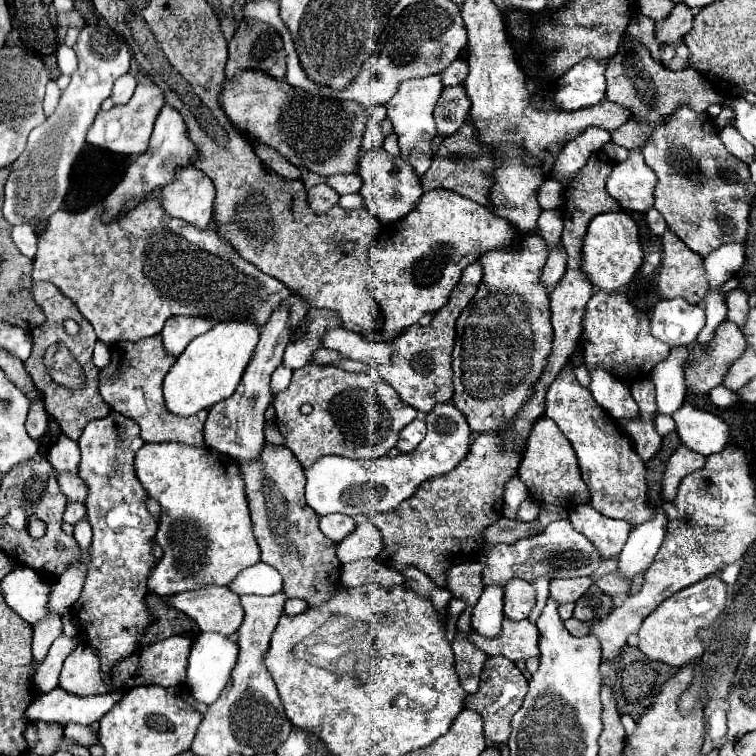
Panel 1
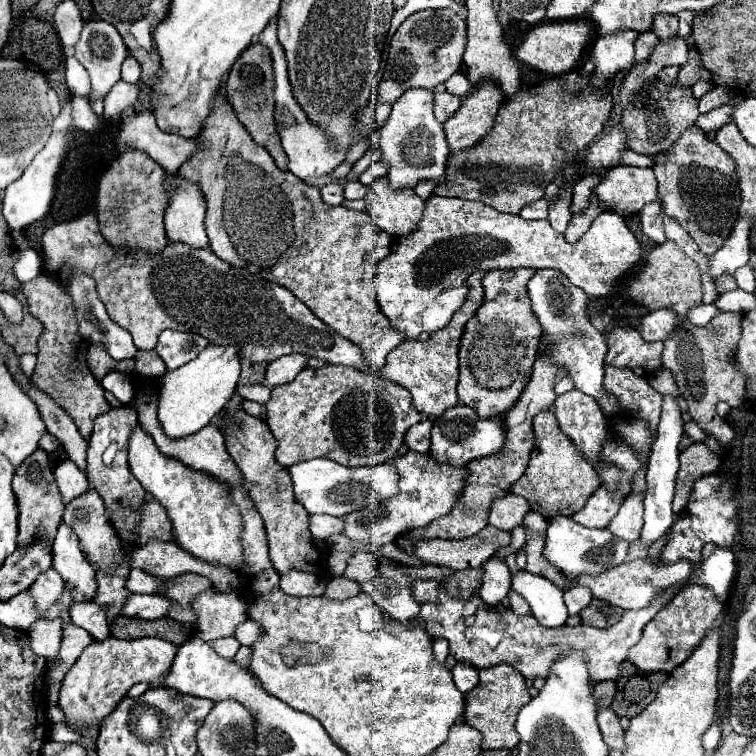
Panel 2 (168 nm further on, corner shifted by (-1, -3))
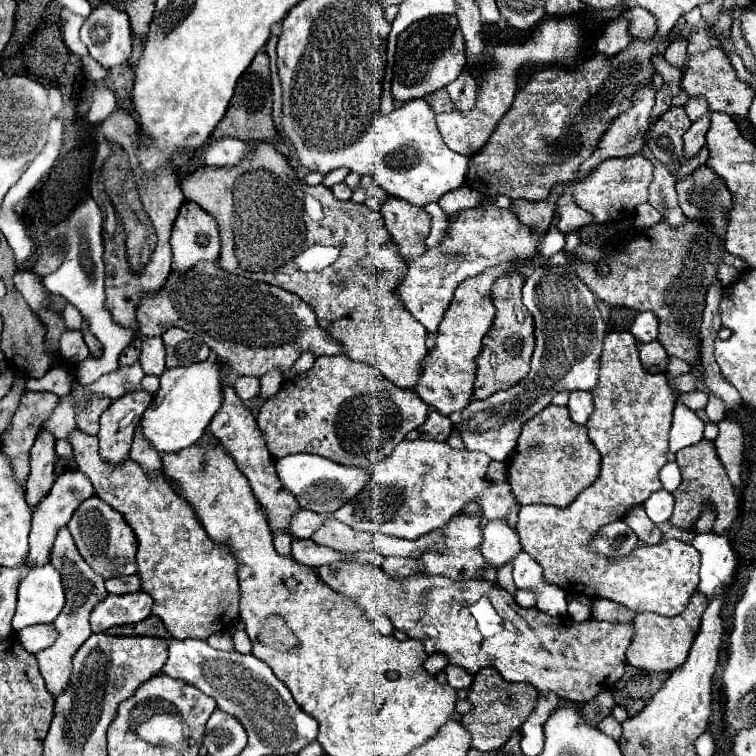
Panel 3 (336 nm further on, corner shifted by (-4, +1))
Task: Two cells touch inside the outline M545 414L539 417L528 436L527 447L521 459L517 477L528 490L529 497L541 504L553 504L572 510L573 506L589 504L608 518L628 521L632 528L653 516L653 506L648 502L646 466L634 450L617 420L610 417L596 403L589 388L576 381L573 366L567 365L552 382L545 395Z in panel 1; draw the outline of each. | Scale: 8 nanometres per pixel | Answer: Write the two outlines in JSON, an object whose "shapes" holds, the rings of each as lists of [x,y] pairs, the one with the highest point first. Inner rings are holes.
{"shapes":[[[[567,365],[545,395],[545,414],[550,417],[576,452],[584,483],[591,493],[591,505],[608,518],[628,521],[632,528],[653,516],[648,502],[646,466],[634,450],[617,420],[596,403],[589,388],[576,381],[573,366]]],[[[546,414],[534,422],[517,477],[525,485],[529,497],[538,501],[541,506],[553,504],[572,510],[573,506],[589,504],[591,501],[591,493],[583,481],[572,444]]]]}

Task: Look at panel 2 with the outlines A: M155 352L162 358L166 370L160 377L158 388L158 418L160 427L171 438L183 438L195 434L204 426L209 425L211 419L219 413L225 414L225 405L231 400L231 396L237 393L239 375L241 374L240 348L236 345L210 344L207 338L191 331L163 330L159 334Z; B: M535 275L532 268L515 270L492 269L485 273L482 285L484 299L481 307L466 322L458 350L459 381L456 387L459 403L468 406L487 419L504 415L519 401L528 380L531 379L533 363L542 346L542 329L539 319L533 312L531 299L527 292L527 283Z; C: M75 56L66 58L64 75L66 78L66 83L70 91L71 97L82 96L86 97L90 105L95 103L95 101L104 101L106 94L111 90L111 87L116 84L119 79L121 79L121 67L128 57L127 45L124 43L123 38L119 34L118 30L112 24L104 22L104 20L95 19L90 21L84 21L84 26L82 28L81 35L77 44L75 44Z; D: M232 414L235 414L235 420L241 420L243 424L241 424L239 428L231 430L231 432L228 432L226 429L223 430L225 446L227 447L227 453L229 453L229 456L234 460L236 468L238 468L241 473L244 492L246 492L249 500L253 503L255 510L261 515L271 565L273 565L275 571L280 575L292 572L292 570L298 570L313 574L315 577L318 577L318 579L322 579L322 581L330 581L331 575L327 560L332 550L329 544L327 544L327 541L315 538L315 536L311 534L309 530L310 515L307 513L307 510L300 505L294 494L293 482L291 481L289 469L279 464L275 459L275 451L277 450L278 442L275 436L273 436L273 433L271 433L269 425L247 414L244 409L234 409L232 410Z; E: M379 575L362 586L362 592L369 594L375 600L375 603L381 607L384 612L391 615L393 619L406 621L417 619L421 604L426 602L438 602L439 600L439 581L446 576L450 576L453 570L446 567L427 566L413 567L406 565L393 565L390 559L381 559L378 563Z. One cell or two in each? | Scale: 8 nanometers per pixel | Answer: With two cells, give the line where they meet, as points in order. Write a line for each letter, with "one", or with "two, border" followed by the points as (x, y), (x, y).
A: two, border (209, 342), (189, 361), (168, 371)
B: one
C: two, border (73, 57), (86, 69), (89, 77), (87, 97)
D: one
E: two, border (437, 583), (432, 578), (416, 578), (411, 583), (411, 595), (420, 605)

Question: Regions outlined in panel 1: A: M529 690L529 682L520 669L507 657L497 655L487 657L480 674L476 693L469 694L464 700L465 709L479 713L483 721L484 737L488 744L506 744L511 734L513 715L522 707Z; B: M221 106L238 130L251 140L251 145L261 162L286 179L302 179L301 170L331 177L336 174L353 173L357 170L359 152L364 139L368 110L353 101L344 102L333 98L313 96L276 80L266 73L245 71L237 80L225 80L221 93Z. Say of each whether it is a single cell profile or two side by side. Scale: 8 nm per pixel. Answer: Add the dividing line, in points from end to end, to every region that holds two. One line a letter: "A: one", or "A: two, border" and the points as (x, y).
A: one
B: two, border (251, 140), (261, 140), (275, 148), (300, 170)

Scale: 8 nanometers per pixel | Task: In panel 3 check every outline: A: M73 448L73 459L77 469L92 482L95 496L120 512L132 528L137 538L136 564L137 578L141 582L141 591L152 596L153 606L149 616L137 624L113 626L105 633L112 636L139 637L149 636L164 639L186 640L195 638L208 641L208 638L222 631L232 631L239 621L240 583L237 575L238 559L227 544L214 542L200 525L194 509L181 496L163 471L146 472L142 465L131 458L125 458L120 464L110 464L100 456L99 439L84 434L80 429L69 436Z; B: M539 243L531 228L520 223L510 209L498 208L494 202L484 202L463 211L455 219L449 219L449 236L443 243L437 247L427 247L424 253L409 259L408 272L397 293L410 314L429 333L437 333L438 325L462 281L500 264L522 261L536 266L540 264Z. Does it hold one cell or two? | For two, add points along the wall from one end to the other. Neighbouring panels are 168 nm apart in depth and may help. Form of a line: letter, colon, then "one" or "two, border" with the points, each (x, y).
A: two, border (151, 614), (154, 613), (161, 620), (171, 638)
B: one

